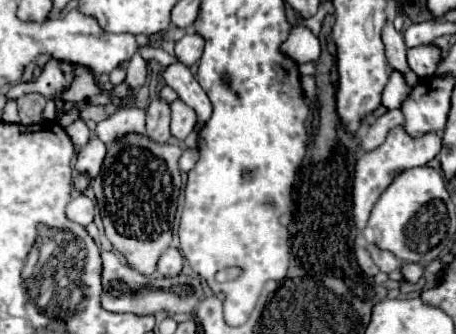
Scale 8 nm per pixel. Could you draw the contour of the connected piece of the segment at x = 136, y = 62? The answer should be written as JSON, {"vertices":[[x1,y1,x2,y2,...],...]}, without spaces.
{"vertices":[[135,54,129,62,127,62,127,78,125,82,131,86,131,88,139,88,143,86,145,82,145,76,147,76,147,62,143,60,141,54]]}

